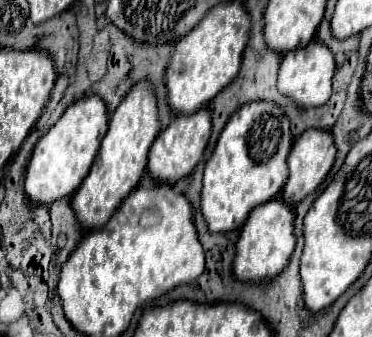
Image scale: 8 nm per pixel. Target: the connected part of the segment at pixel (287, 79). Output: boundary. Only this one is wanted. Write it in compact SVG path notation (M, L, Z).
M314 39L304 49L294 49L284 55L278 71L278 89L282 95L290 97L298 107L304 109L318 107L330 99L330 91L332 91L330 81L334 71L336 71L336 63L332 51L324 43Z

